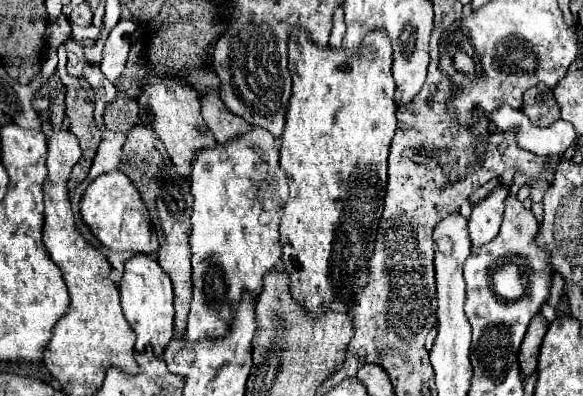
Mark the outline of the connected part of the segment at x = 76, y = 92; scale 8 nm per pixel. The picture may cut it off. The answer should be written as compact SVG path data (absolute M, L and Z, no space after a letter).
M61 45L61 47L57 49L57 71L59 72L61 81L63 81L63 85L65 85L65 89L67 89L67 93L65 93L65 123L69 125L69 131L77 137L77 141L79 141L79 145L81 145L81 149L83 149L83 155L81 155L79 163L73 167L71 177L69 177L69 181L67 181L67 189L73 191L73 189L87 177L87 173L89 173L91 161L93 161L93 157L95 157L95 153L97 153L97 147L99 147L99 141L101 141L101 131L99 131L99 127L97 127L97 123L95 123L95 119L93 119L93 109L95 109L93 101L87 99L87 97L81 97L81 95L91 95L93 91L91 91L91 87L89 87L89 83L87 83L85 79L75 79L75 77L69 77L69 75L67 75L66 52L65 45Z

